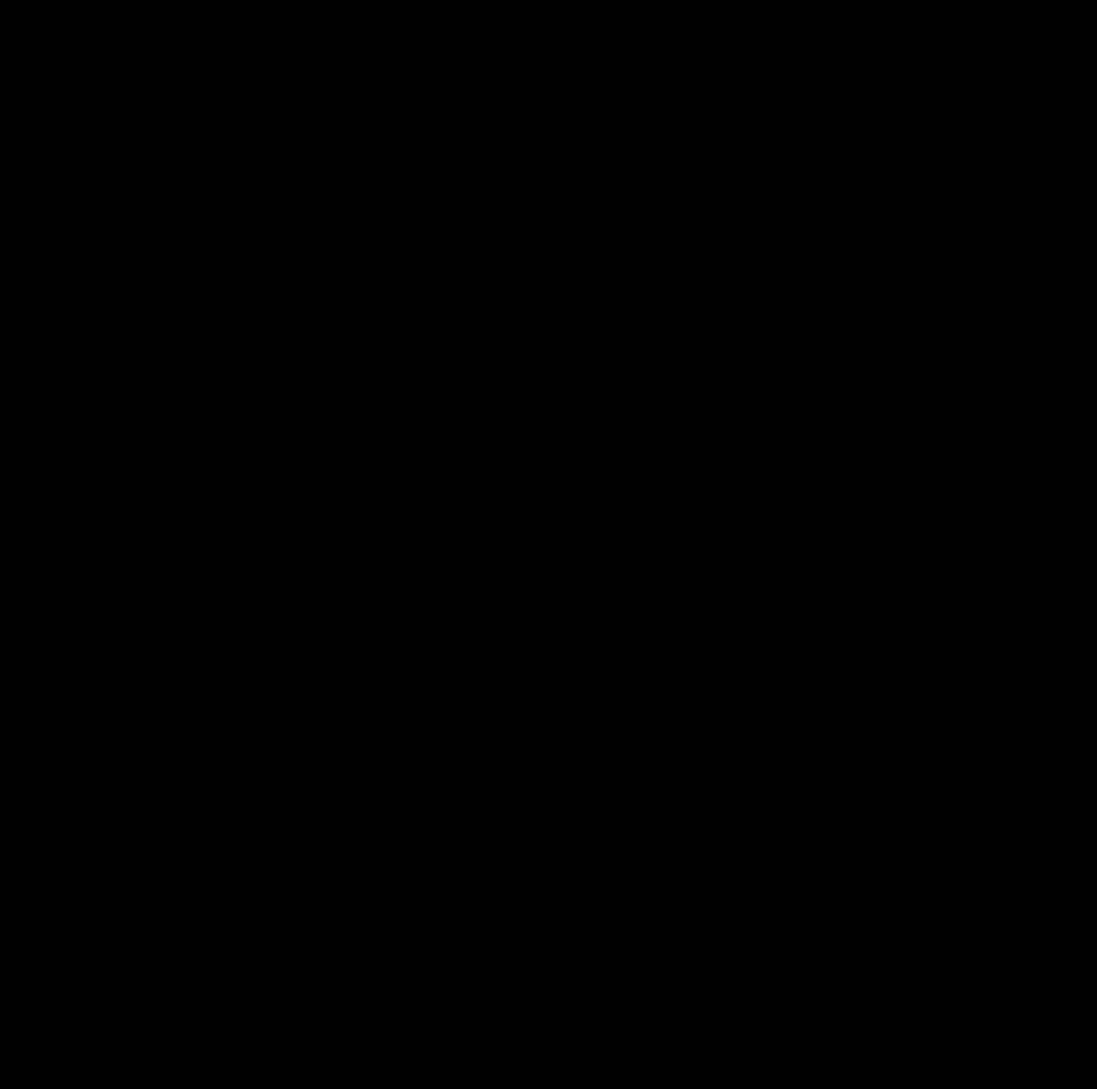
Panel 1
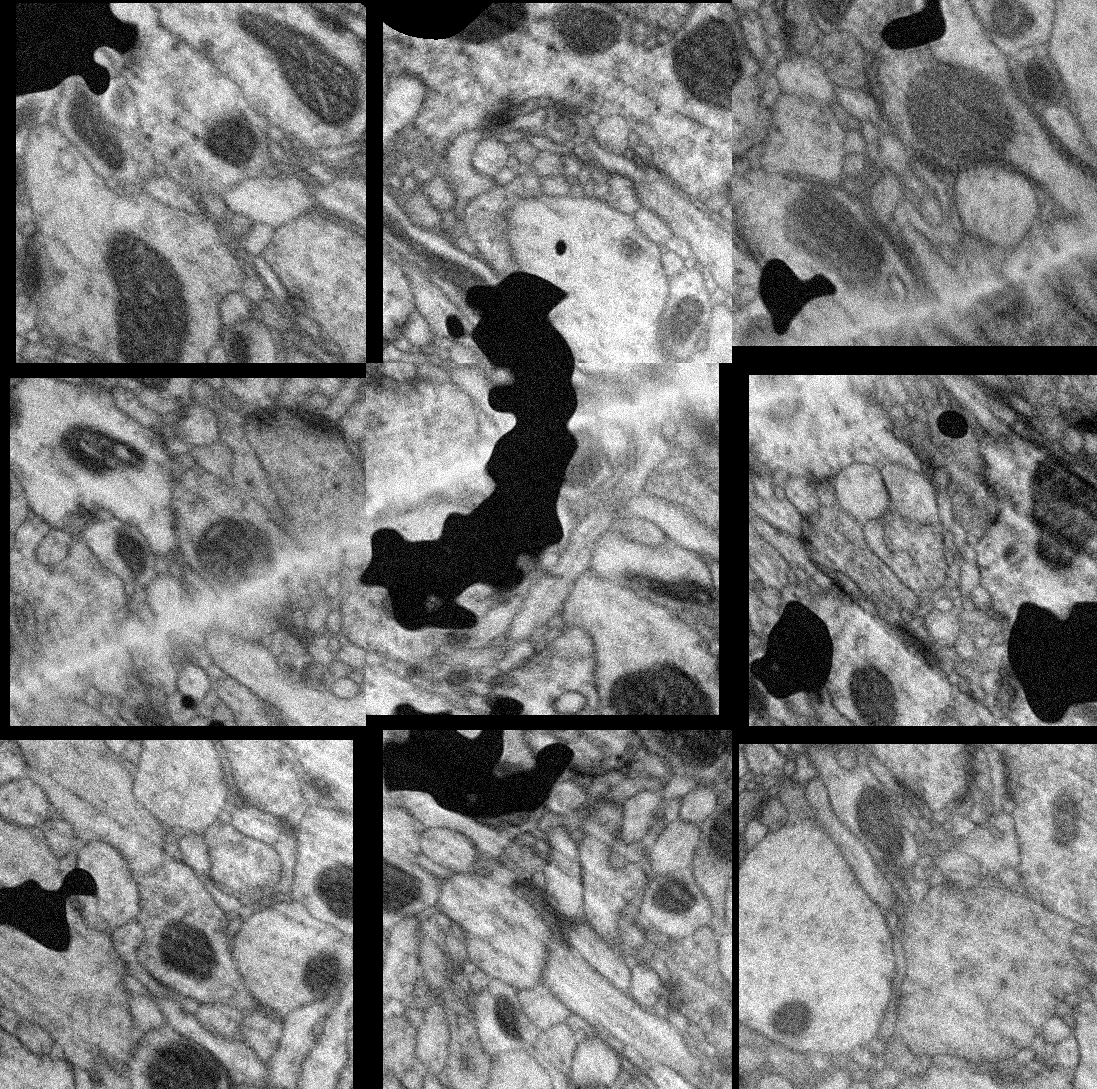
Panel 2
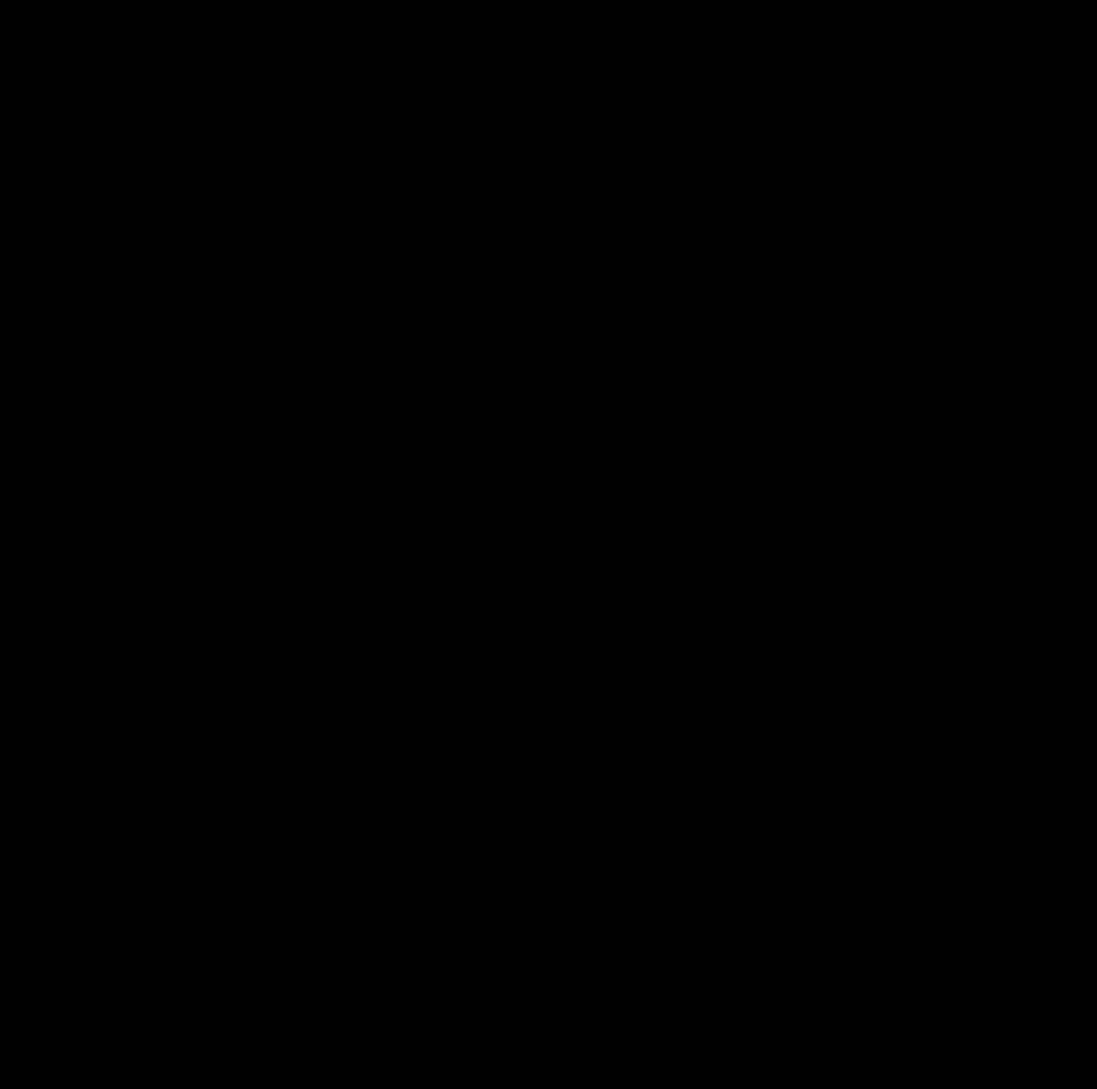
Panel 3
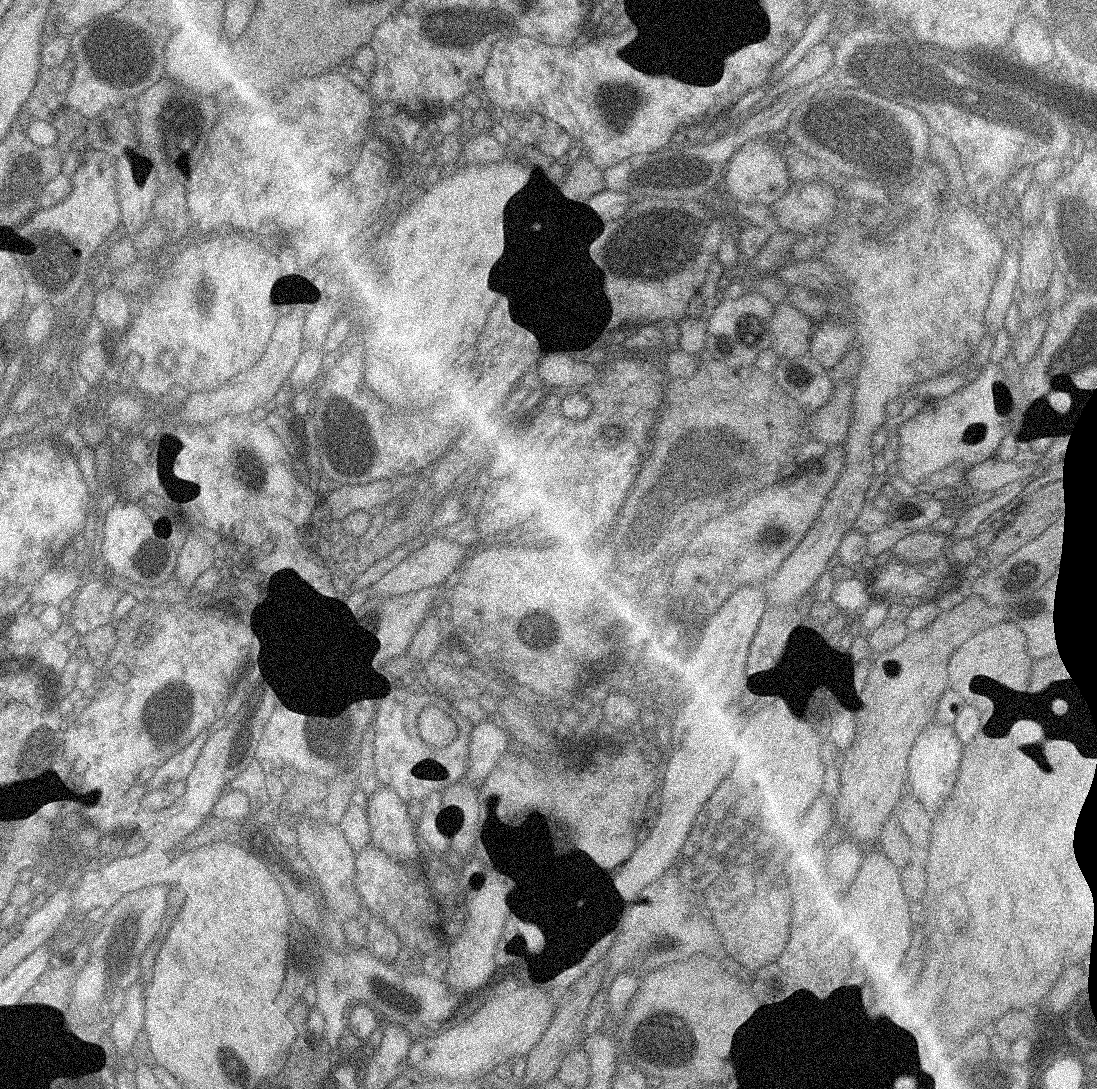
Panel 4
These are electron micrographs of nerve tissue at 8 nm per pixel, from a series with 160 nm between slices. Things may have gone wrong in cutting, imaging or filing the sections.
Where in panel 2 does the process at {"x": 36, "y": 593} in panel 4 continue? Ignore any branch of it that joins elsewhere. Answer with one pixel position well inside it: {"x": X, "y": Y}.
{"x": 910, "y": 494}

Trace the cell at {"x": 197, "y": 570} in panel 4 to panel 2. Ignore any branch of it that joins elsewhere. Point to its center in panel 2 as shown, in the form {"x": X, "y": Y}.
{"x": 800, "y": 495}

